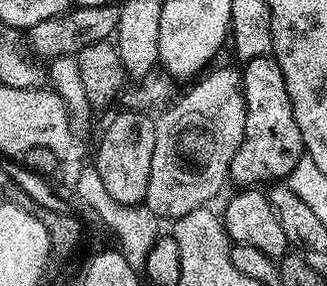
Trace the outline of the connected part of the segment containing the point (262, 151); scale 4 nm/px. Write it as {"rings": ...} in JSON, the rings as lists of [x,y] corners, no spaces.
{"rings":[[[265,56],[262,58],[252,58],[249,62],[243,63],[242,66],[242,89],[244,91],[244,103],[246,104],[246,128],[244,129],[244,135],[242,136],[242,144],[238,148],[238,152],[234,152],[234,160],[230,164],[230,172],[228,173],[229,179],[235,185],[240,188],[252,188],[257,184],[264,184],[260,182],[271,183],[273,180],[287,179],[288,175],[292,173],[292,169],[300,163],[301,158],[305,157],[306,151],[304,148],[304,141],[300,135],[300,129],[298,124],[294,120],[294,112],[292,111],[292,105],[290,104],[290,96],[286,92],[286,80],[282,76],[282,68],[276,63],[275,57]]]}

